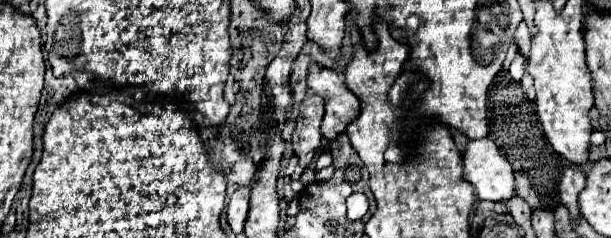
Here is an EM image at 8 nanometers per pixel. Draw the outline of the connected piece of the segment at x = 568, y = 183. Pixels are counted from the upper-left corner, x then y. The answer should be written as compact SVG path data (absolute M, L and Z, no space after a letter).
M573 165L565 167L559 183L559 191L561 191L561 203L569 209L571 221L577 221L581 217L577 195L583 191L583 187L585 187L585 173Z

